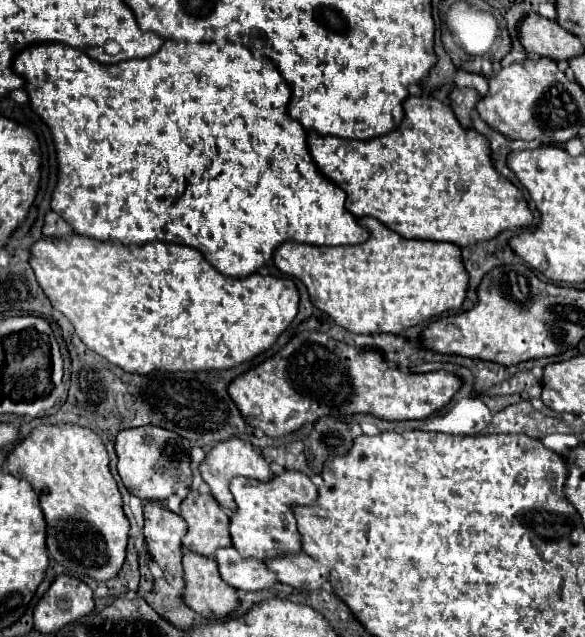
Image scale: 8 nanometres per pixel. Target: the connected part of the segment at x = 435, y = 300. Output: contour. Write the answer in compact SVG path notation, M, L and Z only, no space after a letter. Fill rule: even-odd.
M360 218L360 224L370 230L370 238L358 246L308 246L308 244L282 244L274 254L274 264L280 272L296 276L308 288L310 300L316 308L326 312L336 324L352 334L398 334L406 328L418 326L432 318L442 316L446 310L462 308L468 288L468 272L462 264L460 248L450 242L408 240L386 228L376 218Z

